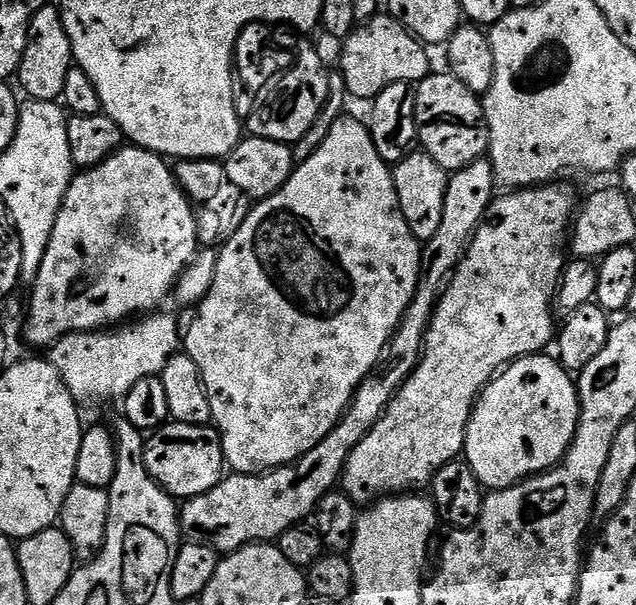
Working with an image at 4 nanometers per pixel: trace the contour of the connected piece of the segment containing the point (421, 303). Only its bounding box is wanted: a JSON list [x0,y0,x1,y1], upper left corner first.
[179,157,498,556]

